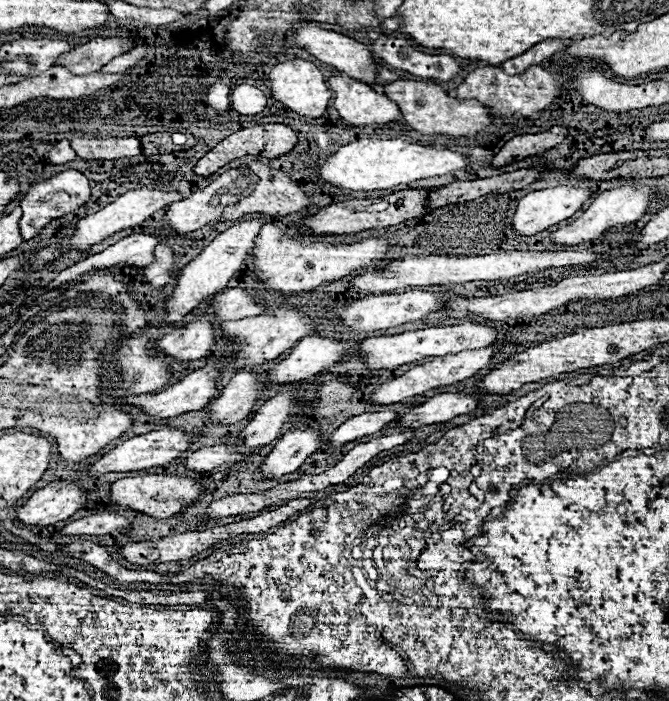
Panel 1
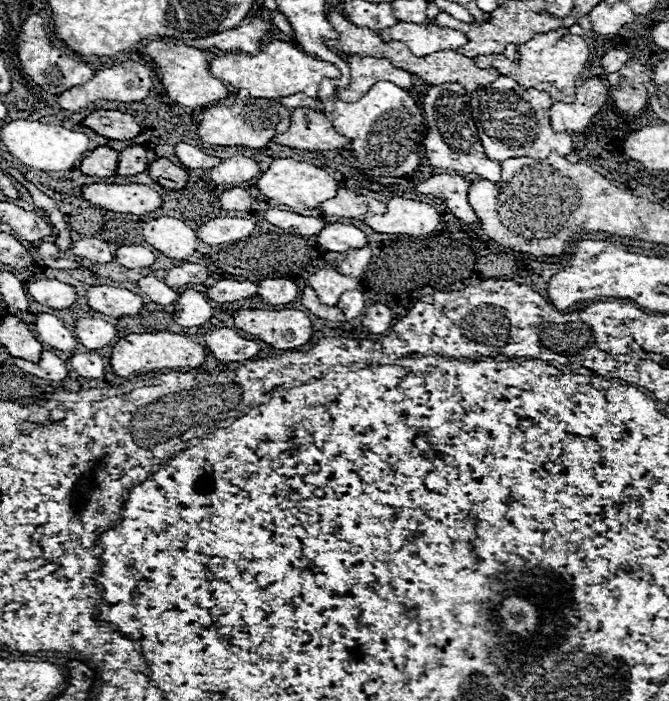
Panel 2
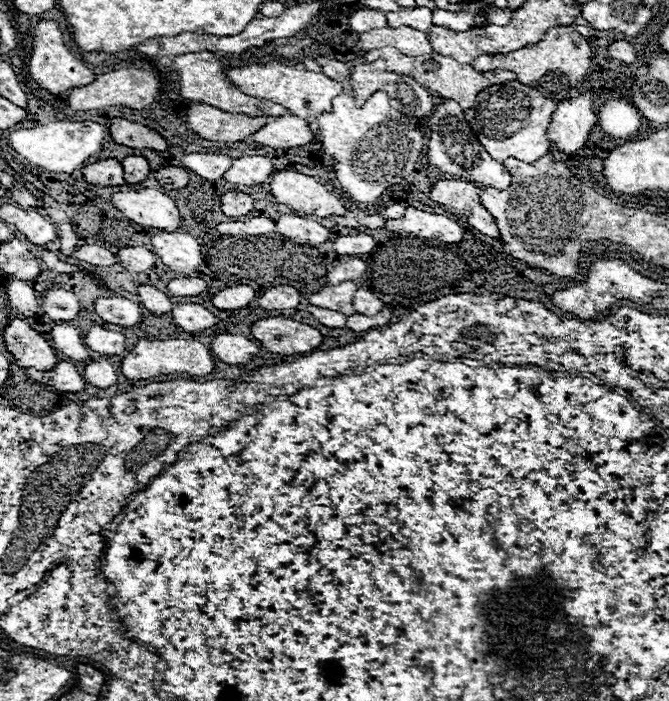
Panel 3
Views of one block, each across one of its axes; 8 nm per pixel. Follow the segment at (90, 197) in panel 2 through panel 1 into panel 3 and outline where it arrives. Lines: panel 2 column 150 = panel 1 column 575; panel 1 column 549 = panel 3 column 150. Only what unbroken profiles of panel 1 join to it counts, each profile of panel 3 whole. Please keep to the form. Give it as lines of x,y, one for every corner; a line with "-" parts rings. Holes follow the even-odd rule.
156,188
118,192
112,196
112,204
140,226
158,228
162,232
176,232
182,228
182,216
174,200

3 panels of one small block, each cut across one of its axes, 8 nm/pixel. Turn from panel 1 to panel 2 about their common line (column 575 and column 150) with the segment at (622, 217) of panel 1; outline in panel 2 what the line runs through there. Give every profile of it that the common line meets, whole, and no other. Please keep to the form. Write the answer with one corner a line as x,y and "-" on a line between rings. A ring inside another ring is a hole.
168,216
146,222
142,236
152,248
174,260
188,260
198,246
196,232
182,220

